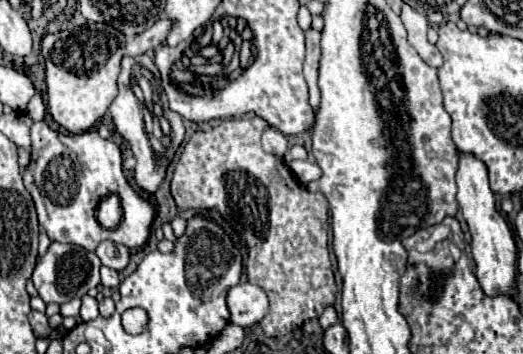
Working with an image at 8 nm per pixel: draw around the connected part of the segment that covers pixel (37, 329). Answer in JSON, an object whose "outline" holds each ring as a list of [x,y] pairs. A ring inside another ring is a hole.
{"outline":[[[31,310],[31,312],[29,312],[29,324],[31,324],[31,328],[33,328],[33,334],[35,334],[37,338],[41,338],[41,336],[47,336],[47,334],[51,332],[51,326],[49,326],[49,322],[47,322],[47,316],[45,316],[43,312]]]}

